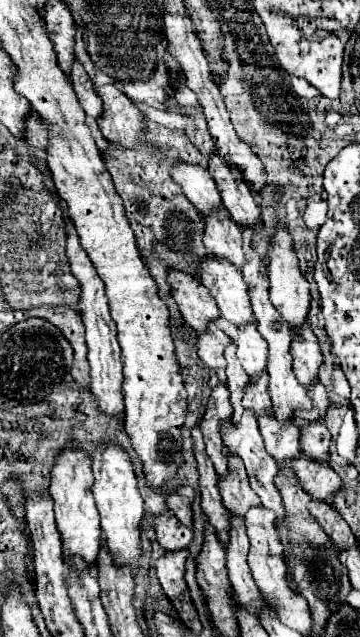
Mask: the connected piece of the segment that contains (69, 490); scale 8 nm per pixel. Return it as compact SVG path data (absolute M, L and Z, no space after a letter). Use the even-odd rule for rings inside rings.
M64 450L56 458L56 466L52 468L52 484L50 484L50 496L54 500L54 512L56 512L56 528L62 538L62 550L64 558L72 560L74 556L82 558L90 570L98 568L98 552L102 546L102 530L100 530L100 518L94 506L94 498L90 494L92 486L92 460L82 450Z

